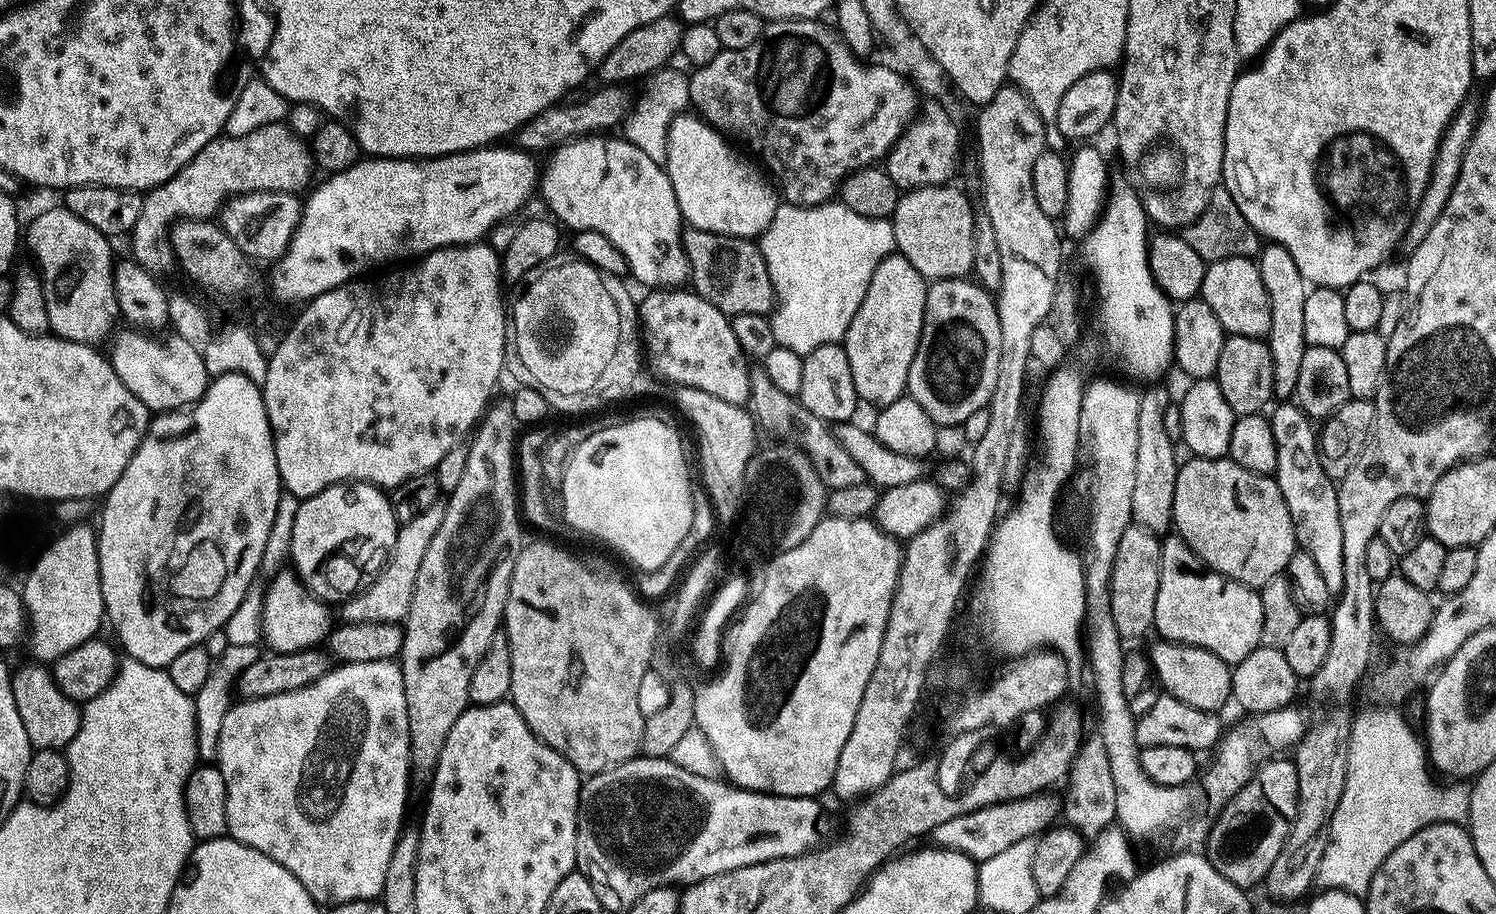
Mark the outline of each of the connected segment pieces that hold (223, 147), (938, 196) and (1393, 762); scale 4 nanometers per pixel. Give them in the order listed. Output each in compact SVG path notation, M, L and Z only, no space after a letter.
M287 123L262 126L241 136L221 134L202 146L174 178L162 182L144 196L142 214L138 214L138 222L134 222L130 233L131 259L153 274L168 272L177 263L168 237L176 221L211 220L229 198L247 192L303 193L313 183L312 172L311 147L294 135Z
M952 184L907 189L891 214L896 252L922 274L925 281L967 277L974 262L976 212L962 189Z
M1392 706L1376 707L1380 708L1357 711L1352 718L1346 786L1328 827L1322 862L1318 862L1315 887L1320 890L1337 888L1363 897L1378 866L1410 834L1418 834L1418 830L1431 824L1464 824L1468 819L1472 784L1432 780L1423 739L1412 733L1400 710Z

